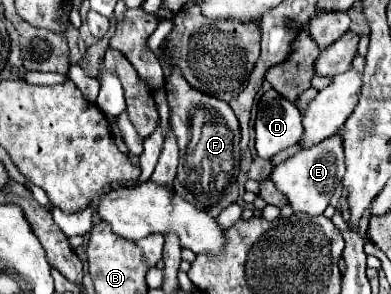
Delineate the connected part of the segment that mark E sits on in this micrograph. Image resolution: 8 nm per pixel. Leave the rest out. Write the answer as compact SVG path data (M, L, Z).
M336 133L336 135L330 135L312 147L300 149L296 155L282 161L272 171L272 181L282 193L286 193L288 203L292 205L294 213L322 215L324 209L330 205L330 197L334 195L338 183L342 181L344 171L346 171L346 165L344 165L342 137L340 137L340 133Z

